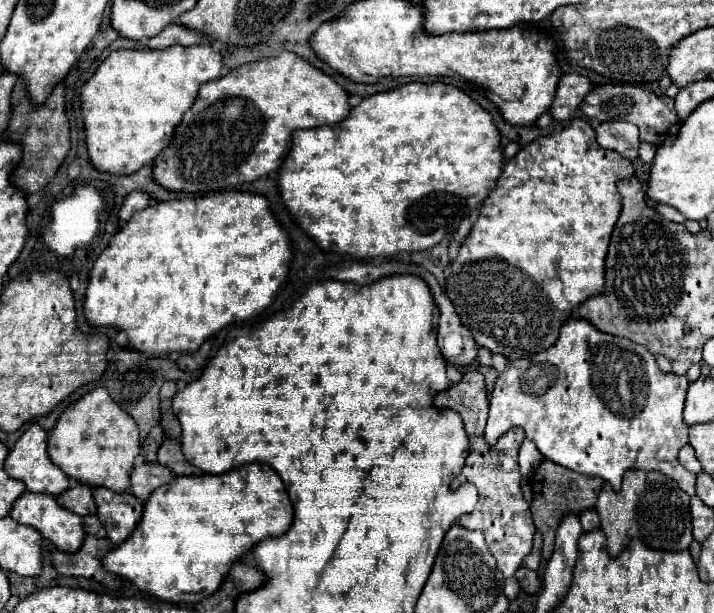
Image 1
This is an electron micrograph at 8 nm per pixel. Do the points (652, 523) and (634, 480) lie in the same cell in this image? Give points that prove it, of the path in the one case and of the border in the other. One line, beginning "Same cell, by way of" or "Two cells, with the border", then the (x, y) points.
Same cell, by way of (644, 502)

